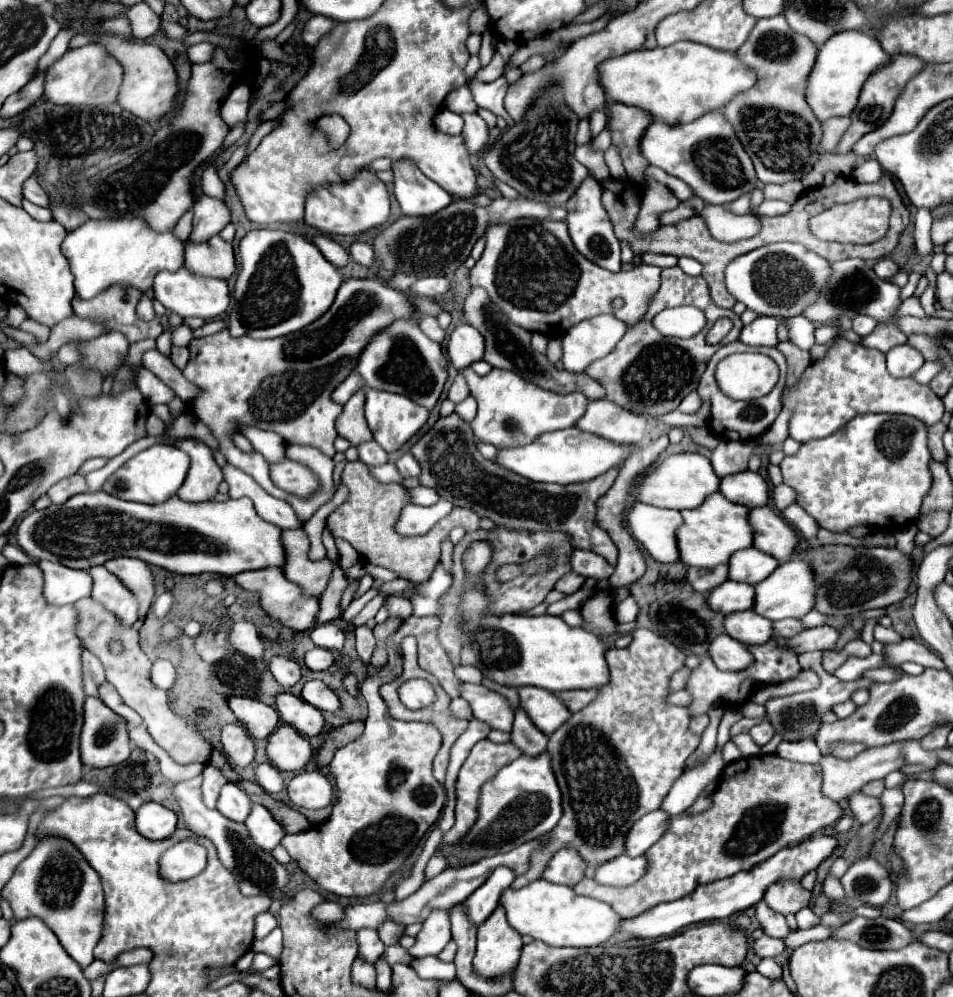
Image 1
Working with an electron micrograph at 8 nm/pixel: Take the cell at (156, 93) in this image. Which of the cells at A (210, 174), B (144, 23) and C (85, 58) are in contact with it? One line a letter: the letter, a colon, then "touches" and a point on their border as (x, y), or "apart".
A: apart
B: touches (140, 40)
C: touches (119, 63)

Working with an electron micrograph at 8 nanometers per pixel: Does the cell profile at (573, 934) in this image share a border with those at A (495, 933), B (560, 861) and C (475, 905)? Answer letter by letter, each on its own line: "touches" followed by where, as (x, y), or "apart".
A: touches (508, 921)
B: touches (557, 883)
C: touches (502, 893)

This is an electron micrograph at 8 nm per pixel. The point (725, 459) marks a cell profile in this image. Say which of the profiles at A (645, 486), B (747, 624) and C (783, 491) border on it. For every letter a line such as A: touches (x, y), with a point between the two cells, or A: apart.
A: touches (713, 468)
B: apart
C: apart

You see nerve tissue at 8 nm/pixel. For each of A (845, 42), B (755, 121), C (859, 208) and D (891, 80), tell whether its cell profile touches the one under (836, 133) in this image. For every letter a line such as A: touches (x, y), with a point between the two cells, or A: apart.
A: touches (837, 116)
B: touches (821, 137)
C: apart
D: touches (846, 131)

